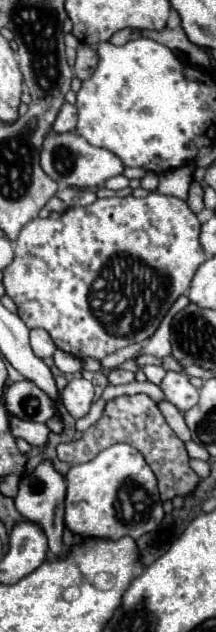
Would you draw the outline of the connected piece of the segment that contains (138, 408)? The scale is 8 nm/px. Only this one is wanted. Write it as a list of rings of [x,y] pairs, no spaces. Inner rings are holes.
[[[128,395],[108,401],[104,415],[92,427],[88,427],[78,441],[58,445],[56,453],[60,461],[74,465],[94,459],[102,449],[116,443],[128,443],[144,455],[146,463],[150,465],[150,469],[158,479],[158,491],[162,501],[170,501],[174,497],[188,497],[200,483],[200,477],[190,467],[190,457],[186,453],[184,443],[176,437],[176,433],[166,423],[164,415],[148,395]]]

